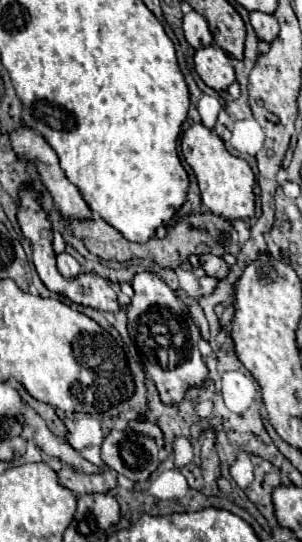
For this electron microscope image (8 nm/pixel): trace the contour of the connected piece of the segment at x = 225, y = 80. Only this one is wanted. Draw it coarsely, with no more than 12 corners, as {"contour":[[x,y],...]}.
{"contour":[[223,48],[195,52],[195,72],[213,90],[227,90],[235,70]]}

